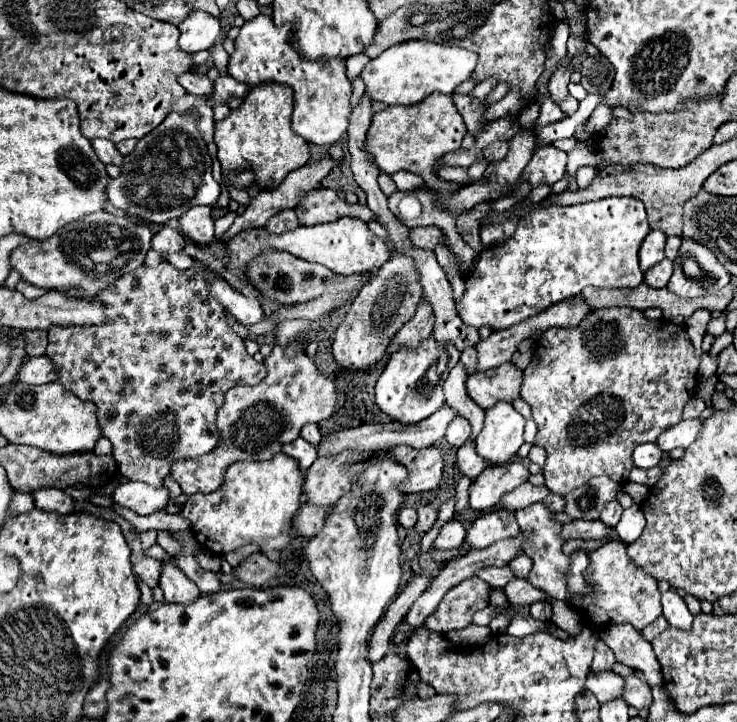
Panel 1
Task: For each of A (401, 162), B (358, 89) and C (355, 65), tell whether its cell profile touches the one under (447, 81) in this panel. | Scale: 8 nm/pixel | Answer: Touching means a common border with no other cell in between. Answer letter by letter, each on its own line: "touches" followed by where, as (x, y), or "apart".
A: touches (419, 102)
B: touches (364, 84)
C: touches (364, 66)

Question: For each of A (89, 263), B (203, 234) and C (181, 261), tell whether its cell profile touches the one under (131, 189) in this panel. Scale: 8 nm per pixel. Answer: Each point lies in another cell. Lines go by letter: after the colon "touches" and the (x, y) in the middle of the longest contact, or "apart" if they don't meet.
A: touches (134, 218)
B: touches (193, 207)
C: apart

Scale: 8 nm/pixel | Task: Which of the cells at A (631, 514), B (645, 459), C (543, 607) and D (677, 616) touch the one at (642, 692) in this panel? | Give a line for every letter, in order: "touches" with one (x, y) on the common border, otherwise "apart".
A: apart
B: apart
C: apart
D: apart

